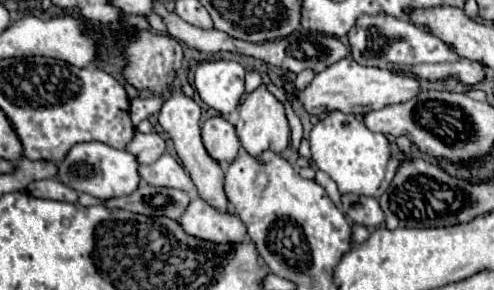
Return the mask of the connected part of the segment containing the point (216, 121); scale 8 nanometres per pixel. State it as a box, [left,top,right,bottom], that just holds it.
[202,116,240,166]

